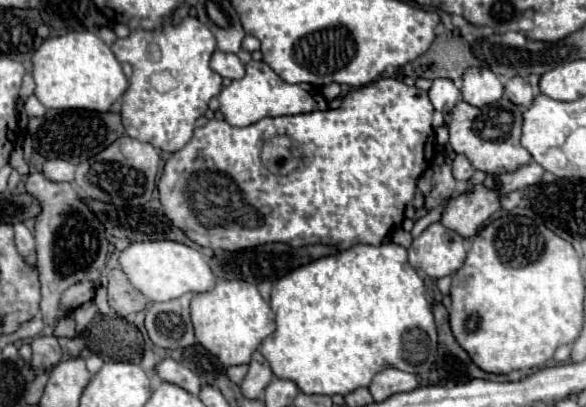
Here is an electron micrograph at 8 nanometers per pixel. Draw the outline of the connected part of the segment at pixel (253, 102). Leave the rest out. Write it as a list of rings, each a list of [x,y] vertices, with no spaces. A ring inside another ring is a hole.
[[[249,61],[245,65],[245,77],[239,81],[231,81],[229,87],[221,89],[219,103],[225,121],[233,127],[247,127],[257,123],[263,117],[277,117],[277,115],[297,115],[309,111],[323,111],[327,109],[327,99],[323,97],[321,89],[309,83],[285,83],[265,61]]]

